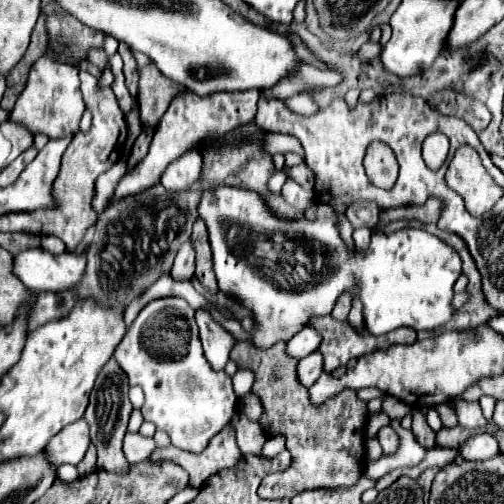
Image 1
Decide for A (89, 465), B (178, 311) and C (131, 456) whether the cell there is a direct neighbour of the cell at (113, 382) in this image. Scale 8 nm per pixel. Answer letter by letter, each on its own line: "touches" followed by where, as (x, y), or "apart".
A: touches (96, 454)
B: touches (122, 369)
C: touches (123, 451)

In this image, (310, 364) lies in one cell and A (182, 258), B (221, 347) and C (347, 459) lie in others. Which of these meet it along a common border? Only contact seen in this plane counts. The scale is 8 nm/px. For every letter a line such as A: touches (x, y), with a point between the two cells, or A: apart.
A: apart
B: apart
C: touches (298, 376)

